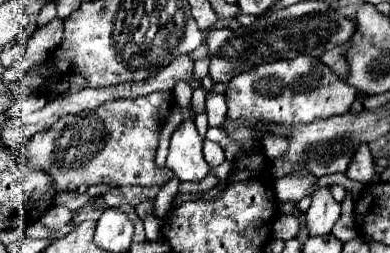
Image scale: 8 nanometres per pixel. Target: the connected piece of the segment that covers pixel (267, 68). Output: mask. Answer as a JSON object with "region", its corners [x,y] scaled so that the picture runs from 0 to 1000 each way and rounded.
{"region":[[[762,221],[751,237],[674,253],[669,269],[608,292],[587,324],[577,379],[587,379],[587,474],[567,506],[577,506],[603,553],[628,569],[638,545],[649,538],[674,545],[679,530],[638,514],[628,498],[597,498],[623,466],[710,482],[710,490],[782,490],[813,466],[895,443],[905,395],[915,387],[915,356],[895,340],[885,316],[854,300],[854,285],[844,285],[844,261],[833,261],[818,229]]]}

